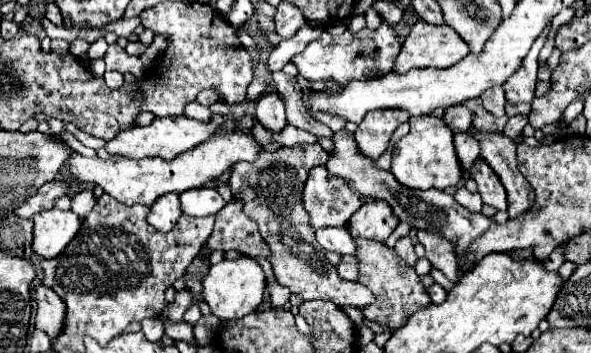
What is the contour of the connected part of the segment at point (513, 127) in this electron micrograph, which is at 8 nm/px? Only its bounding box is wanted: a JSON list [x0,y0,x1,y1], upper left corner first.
[503,115,527,139]

